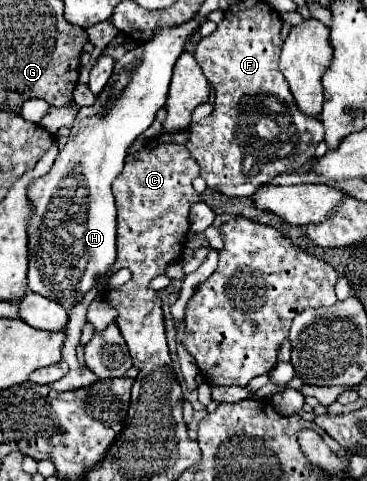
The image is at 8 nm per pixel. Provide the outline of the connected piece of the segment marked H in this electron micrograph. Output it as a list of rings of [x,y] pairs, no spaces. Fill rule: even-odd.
[[[194,20],[184,26],[160,28],[154,38],[138,48],[126,52],[114,66],[110,82],[98,94],[92,106],[78,106],[76,120],[72,124],[66,146],[60,150],[52,170],[30,186],[30,202],[36,214],[30,222],[30,270],[28,288],[44,298],[58,302],[62,308],[72,310],[82,302],[84,294],[106,276],[116,262],[116,200],[112,196],[112,182],[122,172],[128,148],[132,142],[155,121],[156,112],[166,104],[172,68],[184,50],[188,36],[198,28]]]

